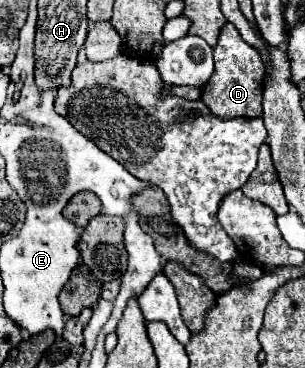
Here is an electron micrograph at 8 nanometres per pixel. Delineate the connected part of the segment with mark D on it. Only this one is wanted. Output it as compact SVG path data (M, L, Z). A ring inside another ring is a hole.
M226 23L220 31L218 45L214 47L216 69L208 85L202 89L202 101L218 117L260 117L262 115L262 91L264 91L264 63L260 51L248 45L232 23ZM250 69L252 71L246 71Z

